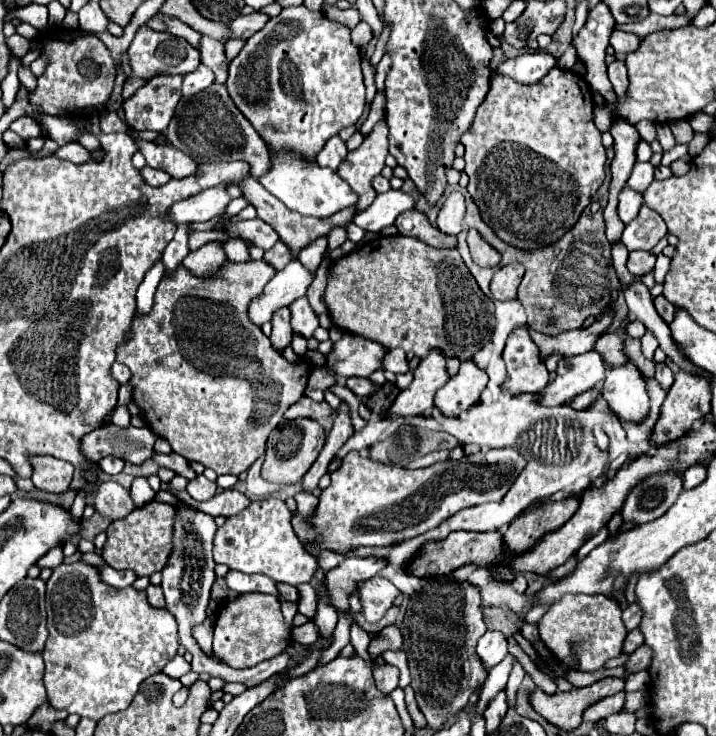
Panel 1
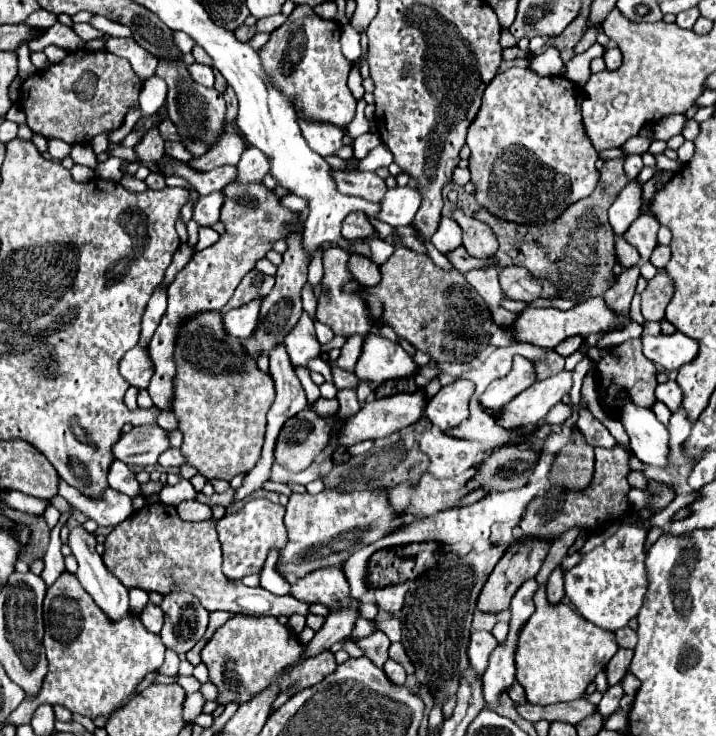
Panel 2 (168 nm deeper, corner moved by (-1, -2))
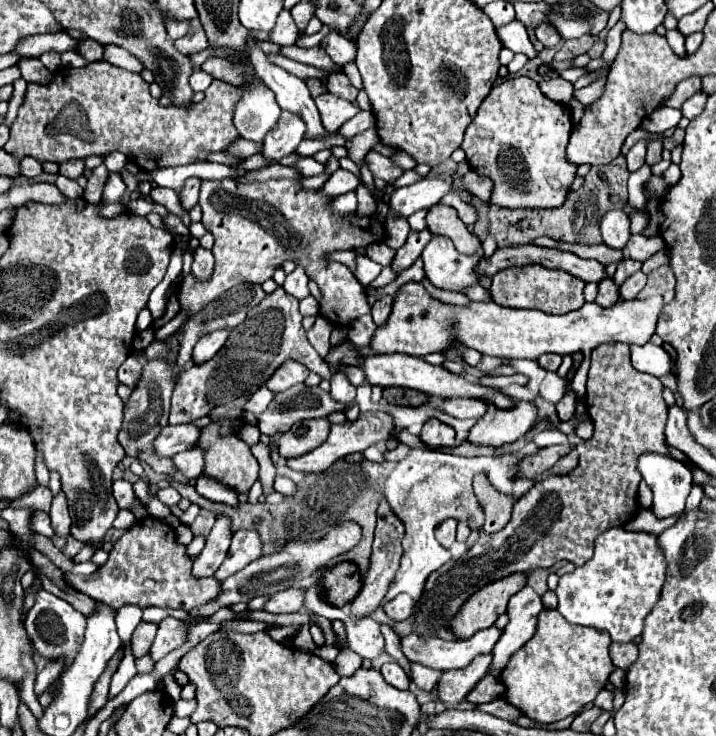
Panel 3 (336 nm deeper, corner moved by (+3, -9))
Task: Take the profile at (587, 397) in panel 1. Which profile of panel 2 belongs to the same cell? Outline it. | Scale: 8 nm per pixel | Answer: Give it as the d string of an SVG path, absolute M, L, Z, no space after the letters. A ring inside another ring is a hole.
M555 404L549 414L545 416L545 424L551 424L551 426L559 426L563 424L567 418L571 416L571 406L565 406L565 404Z

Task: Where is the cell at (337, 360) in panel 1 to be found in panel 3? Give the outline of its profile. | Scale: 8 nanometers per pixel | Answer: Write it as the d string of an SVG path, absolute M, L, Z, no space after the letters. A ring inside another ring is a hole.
M383 353L383 355L369 355L363 359L363 371L365 371L365 379L369 385L379 385L379 387L409 387L409 389L417 389L423 391L427 395L437 395L437 397L481 397L487 399L491 403L495 403L499 409L507 409L513 405L511 397L483 387L479 383L469 381L463 375L453 375L447 369L433 367L429 363L425 363L423 359L411 357L411 355L401 355L401 353Z

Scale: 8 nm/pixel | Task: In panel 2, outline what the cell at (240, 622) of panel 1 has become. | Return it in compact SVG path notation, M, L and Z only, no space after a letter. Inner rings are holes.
M233 616L209 638L201 650L201 662L209 670L209 680L217 686L217 704L221 706L227 706L231 700L245 704L271 684L279 684L279 694L297 694L309 686L315 686L337 668L335 656L329 650L303 660L303 644L293 632L289 632L287 626L281 626L271 616Z

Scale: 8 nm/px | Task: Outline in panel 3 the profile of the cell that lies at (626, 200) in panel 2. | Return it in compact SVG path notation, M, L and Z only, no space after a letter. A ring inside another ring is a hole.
M613 209L601 219L603 243L613 249L623 249L631 237L629 233L629 217L621 209Z

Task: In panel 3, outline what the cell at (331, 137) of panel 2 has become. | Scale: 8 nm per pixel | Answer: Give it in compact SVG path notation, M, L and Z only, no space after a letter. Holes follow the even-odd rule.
M253 39L247 41L247 47L251 51L249 63L255 67L257 75L265 81L265 85L275 93L281 109L285 109L289 113L297 113L297 117L301 117L305 121L307 129L305 129L303 139L311 139L311 141L327 139L329 131L321 123L319 109L305 85L305 81L287 73L285 69L273 65L267 59L267 55L253 45Z

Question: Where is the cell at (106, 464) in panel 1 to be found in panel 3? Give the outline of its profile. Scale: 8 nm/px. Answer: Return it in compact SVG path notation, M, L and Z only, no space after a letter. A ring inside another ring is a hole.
M119 479L113 483L113 497L117 499L119 507L121 509L129 509L133 507L133 501L135 501L135 493L133 493L133 485L125 479Z

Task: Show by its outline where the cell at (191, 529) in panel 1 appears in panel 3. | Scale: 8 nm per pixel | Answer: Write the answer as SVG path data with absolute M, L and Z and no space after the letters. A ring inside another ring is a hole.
M165 617L159 623L157 637L155 637L153 645L151 645L151 657L153 657L153 661L159 661L167 653L171 653L173 649L181 647L187 641L189 629L191 629L189 623L185 623L181 619L175 619L175 617Z

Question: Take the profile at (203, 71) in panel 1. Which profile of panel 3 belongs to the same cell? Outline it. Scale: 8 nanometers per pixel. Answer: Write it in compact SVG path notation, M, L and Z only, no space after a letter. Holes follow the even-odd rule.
M195 71L195 73L189 77L189 83L191 83L191 89L193 89L193 91L205 91L211 81L213 81L213 77L209 77L209 75L203 73L203 71Z

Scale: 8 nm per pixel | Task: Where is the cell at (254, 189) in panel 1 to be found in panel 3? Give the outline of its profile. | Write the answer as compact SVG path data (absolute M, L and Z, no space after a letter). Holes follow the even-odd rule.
M277 287L273 293L265 295L265 299L249 311L245 323L231 331L225 347L213 359L181 373L171 399L169 423L191 423L193 419L205 417L213 407L227 405L243 393L255 393L261 385L265 385L265 381L269 381L273 371L285 359L297 359L321 379L331 379L333 371L309 345L301 319L303 315L299 313L299 301L289 297L283 287Z

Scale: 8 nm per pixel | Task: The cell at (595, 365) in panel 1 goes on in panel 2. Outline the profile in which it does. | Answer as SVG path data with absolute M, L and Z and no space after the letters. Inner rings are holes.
M565 370L551 378L535 382L501 408L497 414L497 424L507 430L531 430L557 402L561 402L561 396L569 390L571 372Z

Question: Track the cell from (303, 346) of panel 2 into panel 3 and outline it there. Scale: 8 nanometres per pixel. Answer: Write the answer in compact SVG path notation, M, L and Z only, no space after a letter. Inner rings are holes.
M285 361L285 365L281 365L281 369L277 369L277 373L273 373L273 377L267 381L267 387L273 393L279 393L297 383L303 383L307 375L309 369L305 369L305 365L301 365L299 361Z

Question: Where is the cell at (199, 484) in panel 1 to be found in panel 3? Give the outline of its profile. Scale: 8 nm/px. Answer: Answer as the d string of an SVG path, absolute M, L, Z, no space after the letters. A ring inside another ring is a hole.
M173 487L159 489L157 497L159 497L159 501L161 501L161 503L165 503L167 507L173 507L173 505L177 505L177 503L181 501L181 495L179 495L179 493L177 493L177 489L173 489Z

